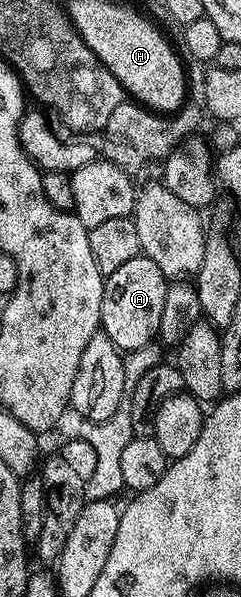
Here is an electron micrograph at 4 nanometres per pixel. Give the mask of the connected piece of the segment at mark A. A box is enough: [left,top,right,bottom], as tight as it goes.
[101,256,167,352]

